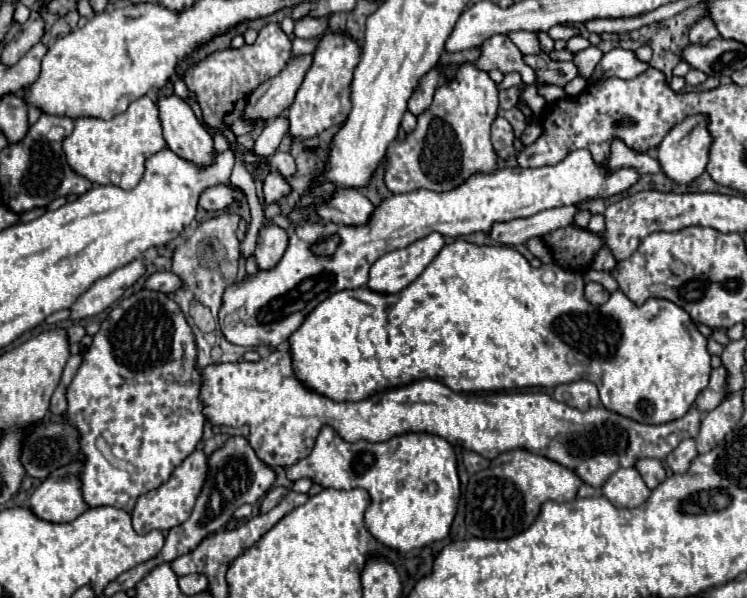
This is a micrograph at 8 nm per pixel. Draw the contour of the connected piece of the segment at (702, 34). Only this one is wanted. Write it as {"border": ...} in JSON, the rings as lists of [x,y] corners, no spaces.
{"border":[[[700,18],[690,30],[690,42],[692,44],[706,44],[718,36],[720,34],[718,34],[718,30],[710,18]]]}

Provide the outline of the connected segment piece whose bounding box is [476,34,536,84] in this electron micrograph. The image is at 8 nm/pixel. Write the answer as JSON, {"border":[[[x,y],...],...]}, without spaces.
{"border":[[[494,34],[488,42],[482,44],[482,56],[480,56],[480,60],[476,60],[476,66],[482,68],[482,70],[486,70],[486,72],[490,72],[492,68],[500,68],[500,72],[504,72],[504,74],[508,74],[508,72],[520,72],[524,84],[536,84],[536,72],[530,66],[524,64],[522,52],[516,48],[516,44],[506,34]]]}

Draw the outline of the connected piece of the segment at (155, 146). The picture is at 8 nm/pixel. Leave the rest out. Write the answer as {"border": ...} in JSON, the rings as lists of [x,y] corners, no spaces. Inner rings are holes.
{"border":[[[150,96],[134,100],[126,112],[116,114],[110,120],[78,118],[72,134],[64,138],[64,154],[72,170],[94,184],[112,184],[126,190],[140,182],[146,158],[162,148],[166,148],[166,142],[158,120],[158,108]]]}

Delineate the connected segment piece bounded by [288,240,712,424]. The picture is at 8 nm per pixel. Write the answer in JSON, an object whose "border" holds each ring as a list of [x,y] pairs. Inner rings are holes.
{"border":[[[454,240],[452,244],[444,246],[440,254],[430,262],[430,266],[414,282],[410,282],[404,290],[398,292],[398,298],[396,294],[380,294],[366,286],[354,288],[354,290],[340,290],[328,296],[312,312],[306,314],[302,326],[290,334],[288,344],[290,344],[290,354],[292,354],[292,366],[296,366],[296,378],[300,378],[304,386],[312,386],[316,394],[328,394],[328,398],[336,398],[336,402],[368,398],[376,390],[382,390],[388,386],[406,386],[408,382],[420,380],[420,378],[436,378],[438,382],[444,382],[450,390],[456,390],[456,392],[490,392],[490,390],[512,390],[512,388],[528,388],[528,386],[556,386],[556,384],[572,382],[578,376],[580,378],[586,376],[596,384],[600,392],[600,402],[608,410],[618,412],[626,418],[632,418],[640,424],[664,424],[664,422],[682,418],[688,412],[688,408],[694,404],[696,396],[708,386],[708,378],[712,370],[710,354],[706,350],[706,338],[692,324],[690,316],[674,302],[664,300],[664,298],[648,298],[648,302],[638,306],[630,298],[626,298],[620,290],[616,290],[612,292],[610,300],[604,306],[592,306],[590,302],[586,302],[582,294],[580,274],[562,270],[554,262],[544,264],[540,268],[532,268],[520,252],[508,246],[478,246],[466,240]],[[584,360],[586,362],[604,360],[602,362],[604,366],[592,366],[590,374],[586,374],[586,364],[582,364]]]}

